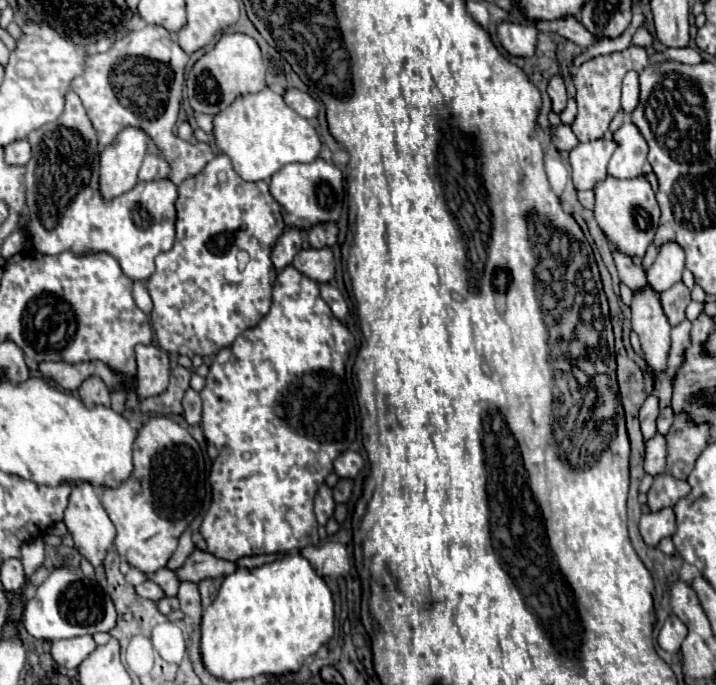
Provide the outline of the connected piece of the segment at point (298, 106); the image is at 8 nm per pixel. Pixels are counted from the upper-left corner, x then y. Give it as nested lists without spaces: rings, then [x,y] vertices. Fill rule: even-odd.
[[[288,88],[284,92],[284,102],[304,118],[314,118],[318,114],[318,102],[298,88]]]

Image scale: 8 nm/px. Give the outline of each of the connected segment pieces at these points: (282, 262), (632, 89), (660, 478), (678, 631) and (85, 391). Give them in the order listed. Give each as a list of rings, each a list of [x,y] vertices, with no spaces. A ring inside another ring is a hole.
[[[286,228],[280,236],[278,244],[272,250],[272,264],[278,272],[282,272],[288,264],[292,264],[296,252],[302,250],[302,232],[296,228]]]
[[[628,72],[622,84],[622,110],[628,116],[638,106],[638,74]]]
[[[668,472],[654,476],[654,484],[648,492],[648,508],[658,512],[660,508],[672,508],[680,498],[688,496],[690,484],[686,480],[676,480]]]
[[[670,614],[660,630],[660,636],[658,636],[658,644],[662,650],[666,652],[678,652],[684,638],[688,636],[688,628],[680,622],[680,618],[676,614]]]
[[[92,376],[88,380],[84,380],[84,384],[78,388],[78,394],[80,394],[80,400],[84,402],[84,406],[110,406],[110,390],[108,386]]]

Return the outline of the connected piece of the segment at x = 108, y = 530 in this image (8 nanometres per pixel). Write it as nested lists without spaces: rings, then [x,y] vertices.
[[[80,484],[80,486],[74,486],[72,488],[72,494],[70,494],[70,500],[68,500],[68,508],[66,508],[66,514],[64,514],[64,524],[68,528],[68,532],[72,534],[74,538],[74,546],[76,550],[94,566],[98,568],[110,546],[114,544],[114,524],[110,522],[100,498],[98,498],[98,492],[90,486],[90,484]]]

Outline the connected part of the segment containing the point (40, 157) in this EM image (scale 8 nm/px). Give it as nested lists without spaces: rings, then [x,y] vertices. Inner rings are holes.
[[[68,92],[62,116],[56,122],[50,122],[30,132],[28,142],[32,144],[32,160],[26,166],[26,204],[32,222],[28,238],[36,244],[36,250],[42,254],[60,254],[70,250],[76,256],[86,256],[92,252],[108,252],[118,260],[122,272],[130,280],[146,282],[154,272],[154,258],[160,252],[168,252],[174,244],[176,186],[170,180],[138,182],[128,194],[122,194],[112,202],[104,202],[98,192],[96,134],[80,98],[74,92]]]

